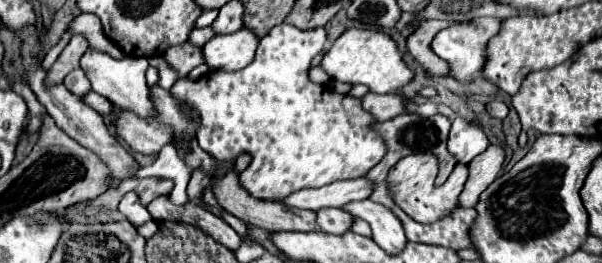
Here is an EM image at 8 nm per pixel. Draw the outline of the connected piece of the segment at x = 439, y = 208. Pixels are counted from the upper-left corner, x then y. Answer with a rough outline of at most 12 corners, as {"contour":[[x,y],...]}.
{"contour":[[403,157],[389,173],[393,199],[421,221],[459,209],[468,178],[458,163],[435,186],[437,159]]}

